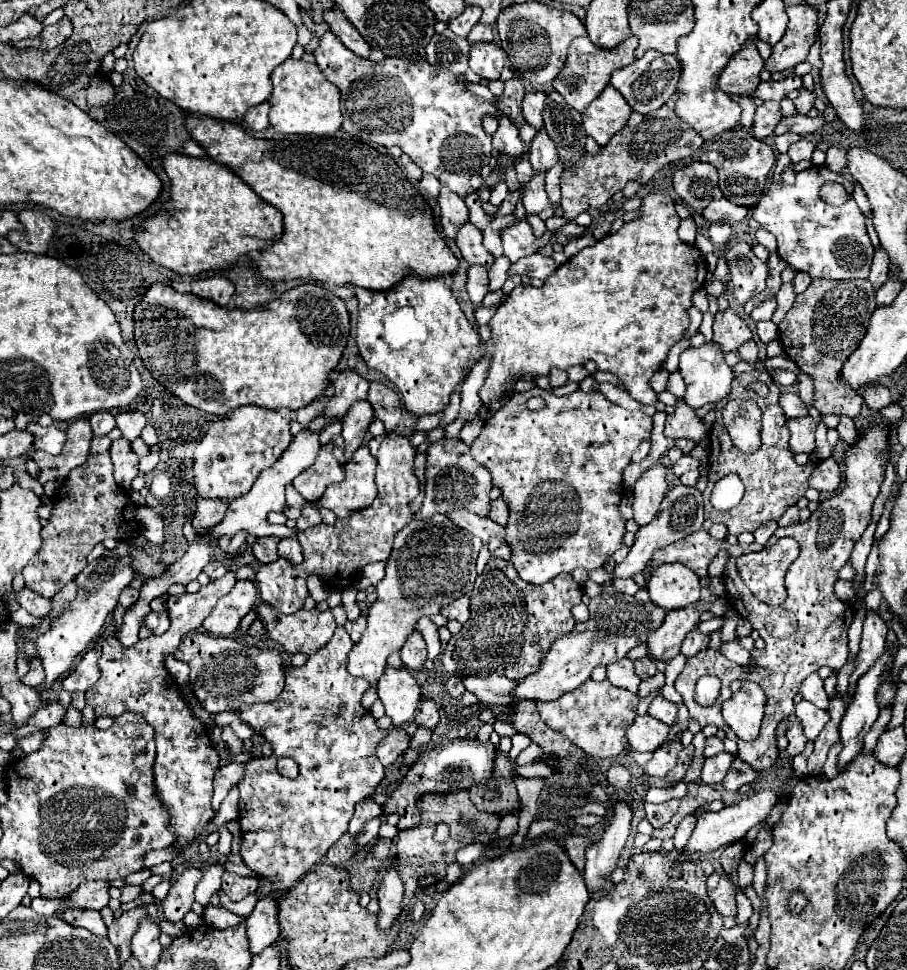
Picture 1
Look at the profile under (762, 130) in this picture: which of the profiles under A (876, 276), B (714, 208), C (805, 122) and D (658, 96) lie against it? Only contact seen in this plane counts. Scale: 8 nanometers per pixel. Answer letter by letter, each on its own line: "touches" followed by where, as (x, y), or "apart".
A: apart
B: apart
C: touches (776, 124)
D: apart

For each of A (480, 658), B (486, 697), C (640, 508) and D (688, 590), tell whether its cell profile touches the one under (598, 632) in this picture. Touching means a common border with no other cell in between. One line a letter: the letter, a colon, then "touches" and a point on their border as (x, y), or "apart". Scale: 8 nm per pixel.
A: touches (546, 654)
B: touches (513, 690)
C: apart
D: touches (658, 605)

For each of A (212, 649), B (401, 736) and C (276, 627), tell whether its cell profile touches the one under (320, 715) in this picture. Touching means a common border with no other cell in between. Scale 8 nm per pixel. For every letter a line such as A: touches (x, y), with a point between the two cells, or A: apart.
A: touches (272, 700)
B: touches (377, 747)
C: touches (324, 644)

